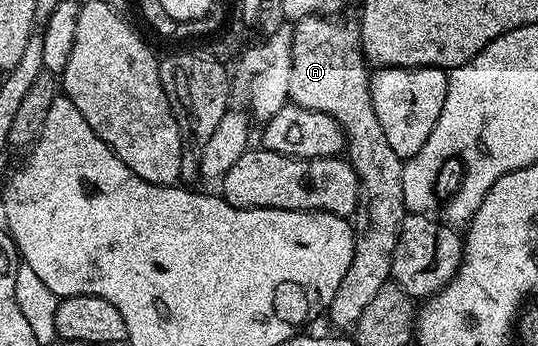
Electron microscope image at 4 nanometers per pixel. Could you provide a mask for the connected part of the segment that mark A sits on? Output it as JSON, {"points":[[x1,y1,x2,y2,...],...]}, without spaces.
{"points":[[304,16,293,24,289,99,307,110,319,110,319,114,327,114,335,118,335,122,339,122,345,132,348,162,361,183,361,203,355,213,355,250,351,266,343,276,339,290,335,290,335,298,327,309,327,317,329,316,337,330,349,330,357,325,371,298,375,298,375,294,379,294,379,290,383,290,383,286,390,283,391,262,401,224,407,215,403,202,403,161,399,154,395,154,395,150,391,150,391,142,387,142,387,137,383,135,383,126,379,126,379,118,373,113,373,94,369,90,370,75,365,54,361,50,361,37,354,25,352,28,351,25,344,24,341,18,331,16]]}

